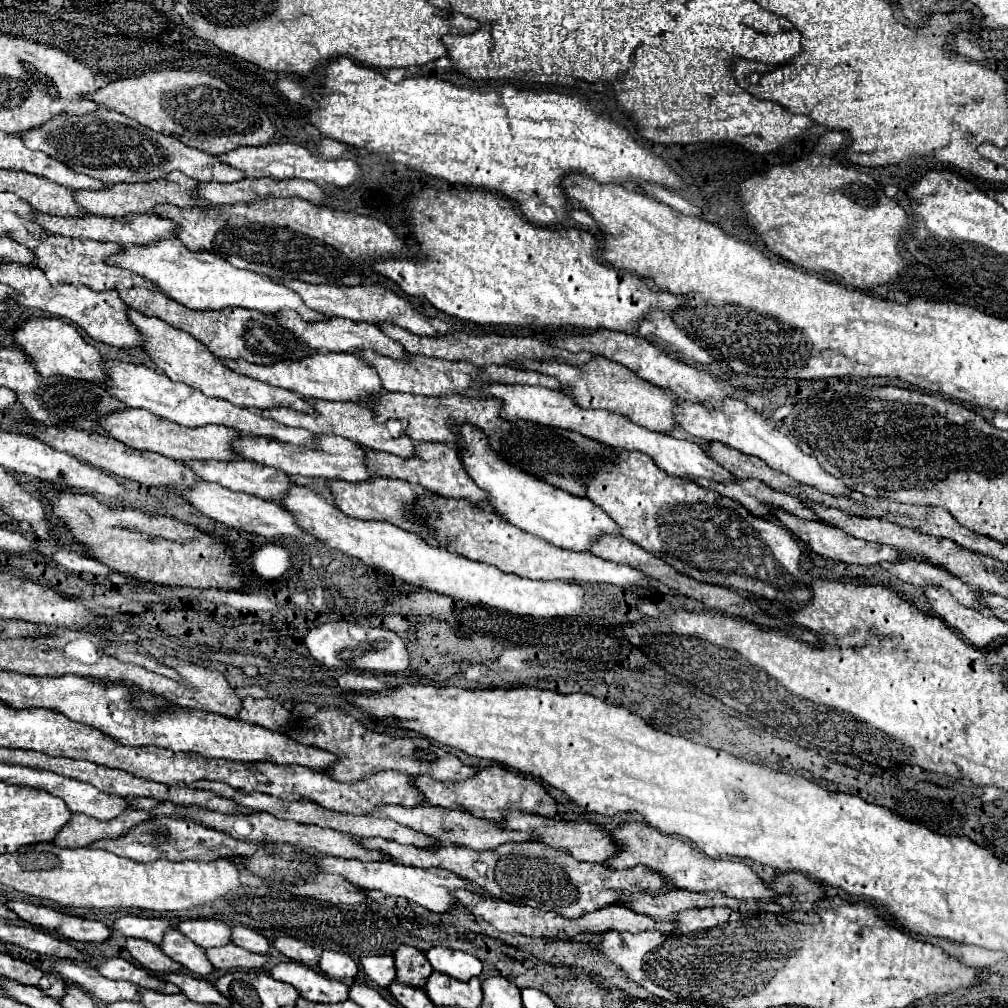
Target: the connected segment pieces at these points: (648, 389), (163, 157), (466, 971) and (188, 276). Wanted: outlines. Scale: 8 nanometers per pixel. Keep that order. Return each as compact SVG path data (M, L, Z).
M524 360L524 362L520 362L520 368L544 372L546 376L560 380L560 384L564 386L562 392L568 394L574 402L578 402L578 406L594 408L594 410L596 408L612 410L612 412L628 416L638 426L644 426L644 428L656 430L656 432L670 432L676 426L676 422L672 418L672 410L676 404L672 394L648 384L646 380L632 374L632 370L628 370L616 362L590 360L582 366L566 366L566 364L556 364L556 362L548 362L548 360L544 360L544 362Z
M108 108L82 116L58 114L40 130L28 130L28 134L18 136L30 150L40 150L64 162L70 170L78 170L80 174L100 178L104 182L146 182L164 178L172 170L180 170L186 176L196 178L196 182L236 182L244 178L240 170L216 162L214 156L184 146L174 136L152 132L136 120Z
M434 946L426 952L426 958L430 960L432 968L436 972L444 972L446 976L452 976L460 982L468 982L474 976L480 976L482 962L466 952L452 950L446 946Z
M166 238L164 242L154 242L152 246L126 246L124 250L120 250L120 254L108 258L108 262L120 268L128 268L134 274L140 274L142 278L156 284L168 298L194 310L222 310L226 306L240 306L260 310L264 314L276 314L282 308L290 308L296 310L308 322L328 320L324 314L310 310L294 290L280 286L264 274L238 270L224 258L218 258L214 254L190 252L182 242L178 242L178 238Z

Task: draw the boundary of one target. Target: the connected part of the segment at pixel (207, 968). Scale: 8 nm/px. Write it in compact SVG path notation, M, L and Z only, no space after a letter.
M170 930L164 936L164 942L160 944L160 948L164 950L166 956L170 956L176 962L180 962L182 966L186 966L194 974L208 976L210 972L214 972L214 966L208 962L206 954L204 954L206 950L196 946L190 938L180 934L178 930Z

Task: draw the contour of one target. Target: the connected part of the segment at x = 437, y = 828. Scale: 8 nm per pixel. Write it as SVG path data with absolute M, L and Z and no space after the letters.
M384 806L380 810L376 810L374 814L382 816L382 818L390 818L396 820L408 828L414 828L418 832L424 832L436 840L440 840L442 844L460 844L460 846L468 846L472 850L492 850L498 848L506 842L526 842L532 840L532 834L524 834L524 832L516 832L516 830L504 830L498 822L492 820L484 820L484 818L476 818L466 810L448 810L448 808L436 808L436 806L418 806L418 808L404 808L404 806Z

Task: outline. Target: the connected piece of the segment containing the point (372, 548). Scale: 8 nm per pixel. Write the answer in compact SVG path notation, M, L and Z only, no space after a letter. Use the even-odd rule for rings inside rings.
M292 486L288 490L288 498L280 502L294 518L302 530L308 534L316 534L320 542L326 546L340 550L348 556L356 556L370 566L378 566L408 584L422 586L456 600L466 602L482 602L492 608L500 608L506 612L514 612L520 616L534 616L534 618L552 618L552 616L572 616L582 614L584 606L584 588L570 582L544 582L544 580L530 580L516 574L506 574L496 566L482 564L468 560L464 556L456 556L448 550L434 548L422 542L420 536L406 532L390 522L382 520L360 520L350 518L326 498L310 490L308 486Z

